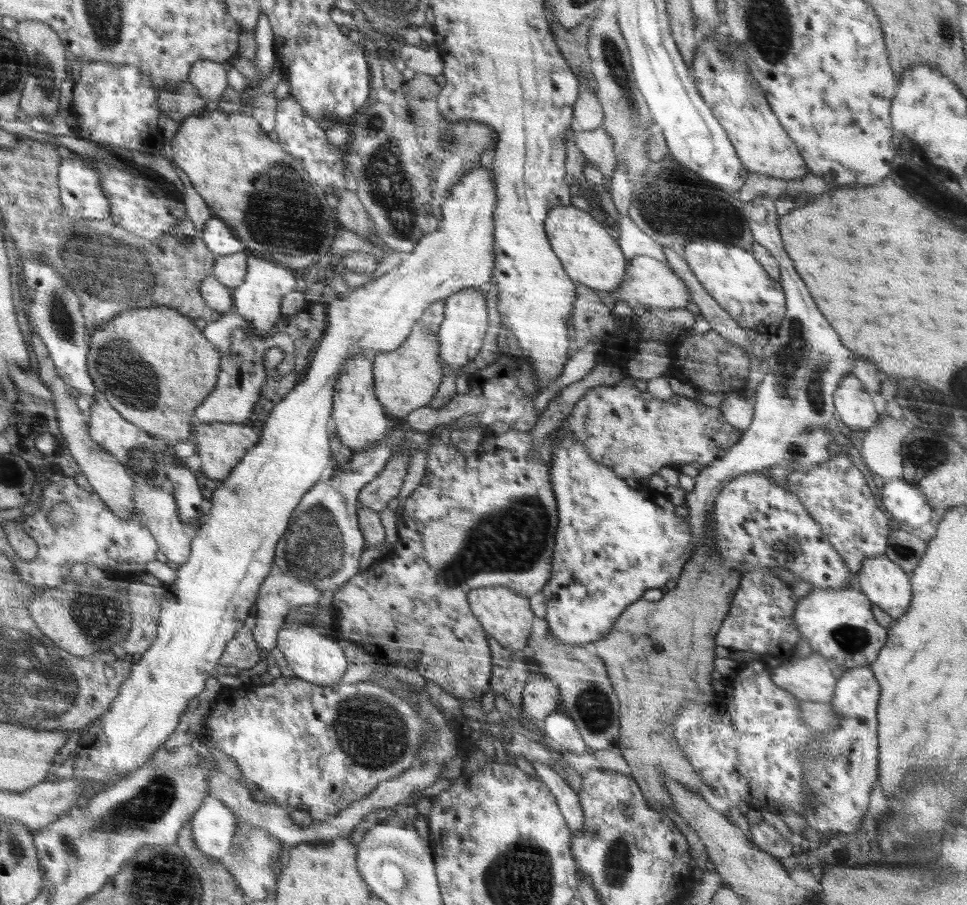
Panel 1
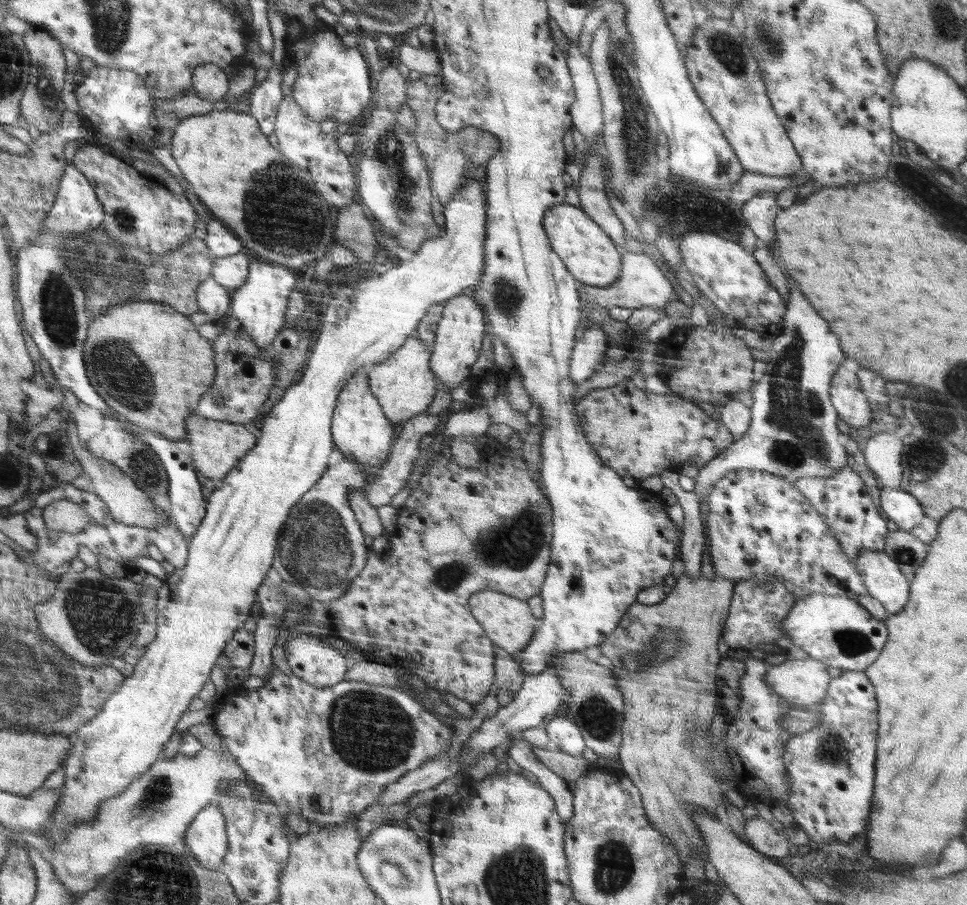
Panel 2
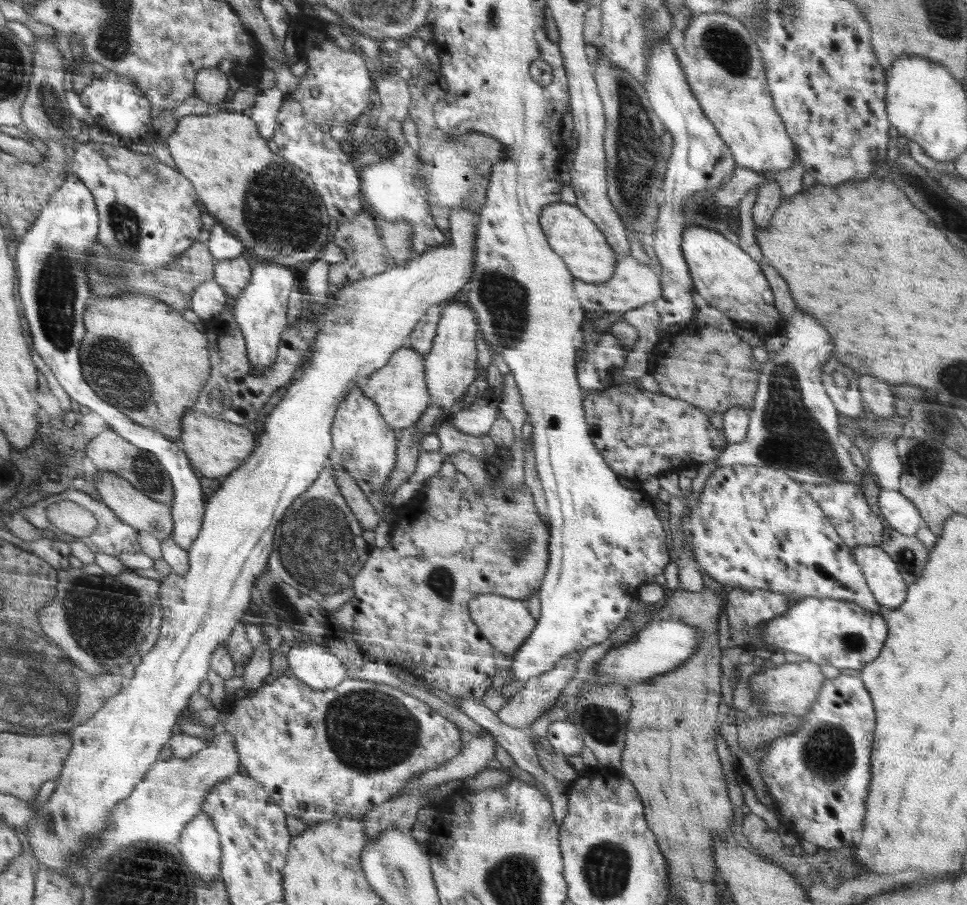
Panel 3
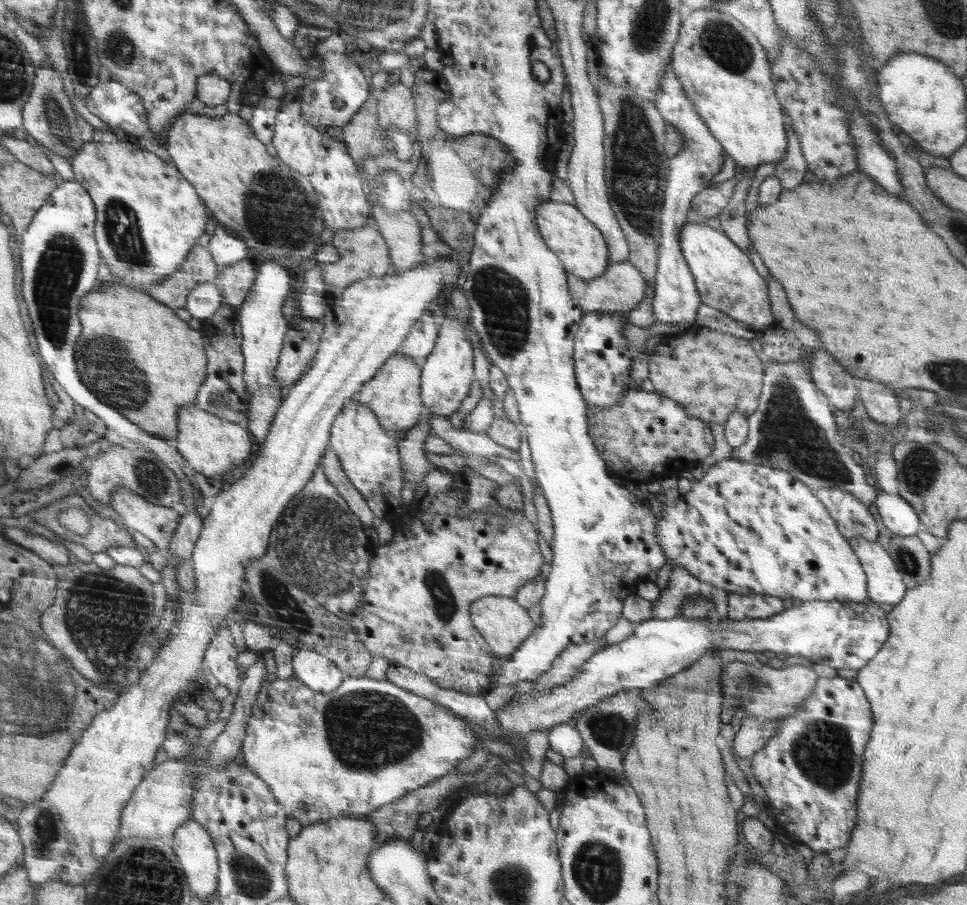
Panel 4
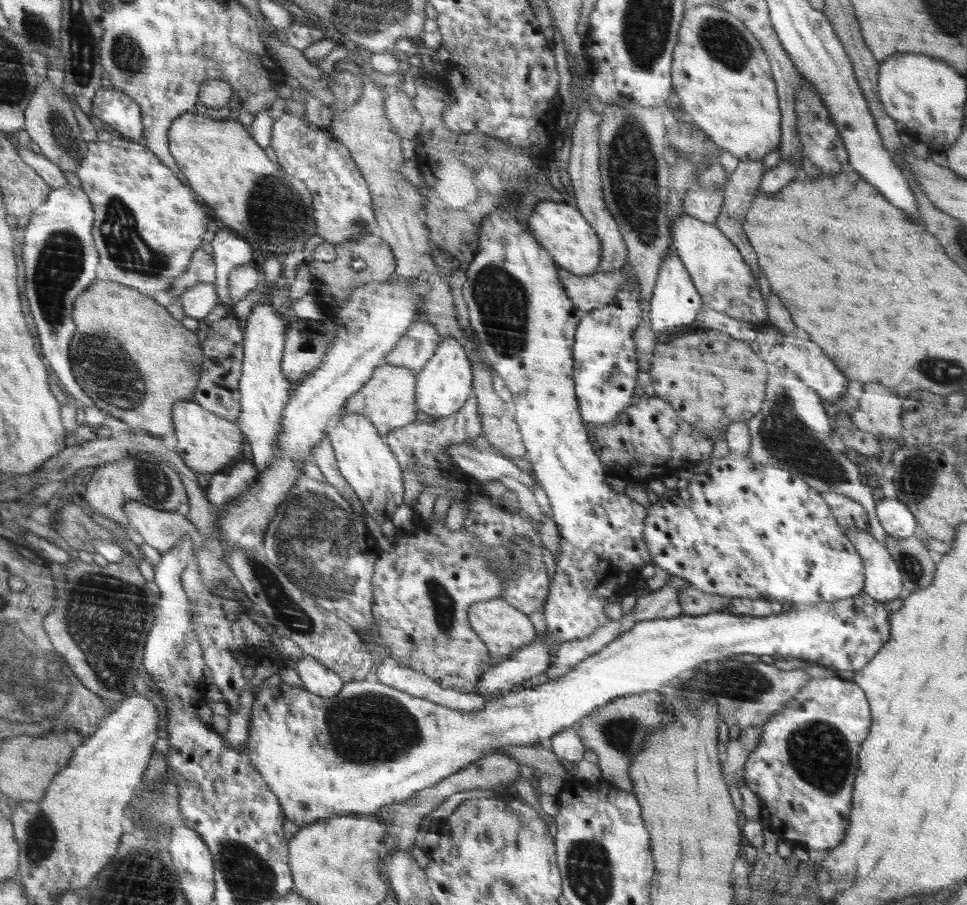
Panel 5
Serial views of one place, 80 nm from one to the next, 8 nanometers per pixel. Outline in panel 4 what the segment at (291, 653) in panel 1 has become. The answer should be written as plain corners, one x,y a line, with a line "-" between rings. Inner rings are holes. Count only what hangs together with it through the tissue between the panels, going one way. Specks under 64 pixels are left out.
298,649
293,653
292,666
297,678
316,692
328,694
342,684
343,671
315,650

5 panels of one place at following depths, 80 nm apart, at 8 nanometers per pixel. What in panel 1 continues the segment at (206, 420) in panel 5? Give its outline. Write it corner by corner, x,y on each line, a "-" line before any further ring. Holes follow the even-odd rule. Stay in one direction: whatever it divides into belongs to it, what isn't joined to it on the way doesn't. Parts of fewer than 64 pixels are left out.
210,422
210,424
196,424
191,438
200,458
201,471
208,478
221,483
232,476
235,466
258,444
260,436
244,424

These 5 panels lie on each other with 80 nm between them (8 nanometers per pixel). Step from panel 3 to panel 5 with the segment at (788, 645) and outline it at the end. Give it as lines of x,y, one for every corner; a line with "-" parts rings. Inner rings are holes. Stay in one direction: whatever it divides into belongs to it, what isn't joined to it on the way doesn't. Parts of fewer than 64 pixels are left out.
864,592
842,601
819,602
767,617
710,612
642,621
600,652
576,664
569,673
537,686
517,687
501,697
487,699
483,710
474,712
440,706
431,699
418,698
396,687
386,686
374,677
345,682
344,688
332,698
312,694
304,686
281,682
276,687
259,691
251,714
251,737
243,748
256,770
278,795
286,812
286,820
294,821
301,828
340,815
374,815
384,806
407,801
420,790
430,788
443,778
496,752
501,746
547,745
562,729
576,727
580,718
595,713
615,698
630,694
672,692
680,680
693,676
694,669
708,661
736,654
757,657
767,654
804,658
810,660
810,664
820,664
835,671
855,672
863,669
891,640
888,613
882,601

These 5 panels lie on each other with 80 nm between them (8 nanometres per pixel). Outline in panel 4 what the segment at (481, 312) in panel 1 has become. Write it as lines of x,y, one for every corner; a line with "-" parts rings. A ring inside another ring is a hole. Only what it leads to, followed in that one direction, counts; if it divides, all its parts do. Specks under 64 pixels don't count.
445,317
439,328
434,349
422,367
422,401
427,413
449,418
458,411
460,403
468,396
470,384
474,380
472,346
466,340
462,325
458,324
458,321
452,322
452,318

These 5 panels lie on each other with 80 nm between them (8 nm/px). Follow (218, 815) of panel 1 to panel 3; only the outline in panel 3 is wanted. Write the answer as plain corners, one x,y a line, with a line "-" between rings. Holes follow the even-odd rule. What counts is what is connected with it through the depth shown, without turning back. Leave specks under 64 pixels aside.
200,812
183,830
176,848
185,865
194,871
195,878
197,876
208,885
216,882
222,862
222,845
211,814

